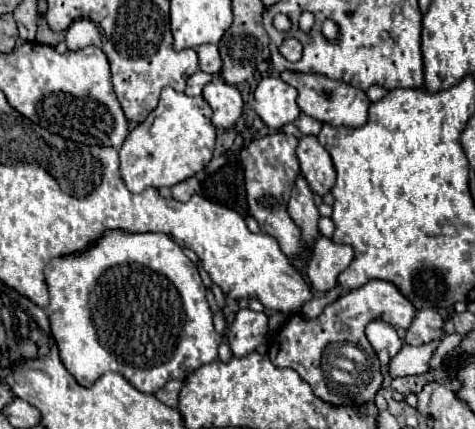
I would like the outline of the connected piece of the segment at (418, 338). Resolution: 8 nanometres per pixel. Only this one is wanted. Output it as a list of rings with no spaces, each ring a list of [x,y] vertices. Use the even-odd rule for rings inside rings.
[[[423,309],[415,315],[411,327],[407,329],[405,341],[409,345],[423,345],[443,335],[443,319],[433,309]]]

